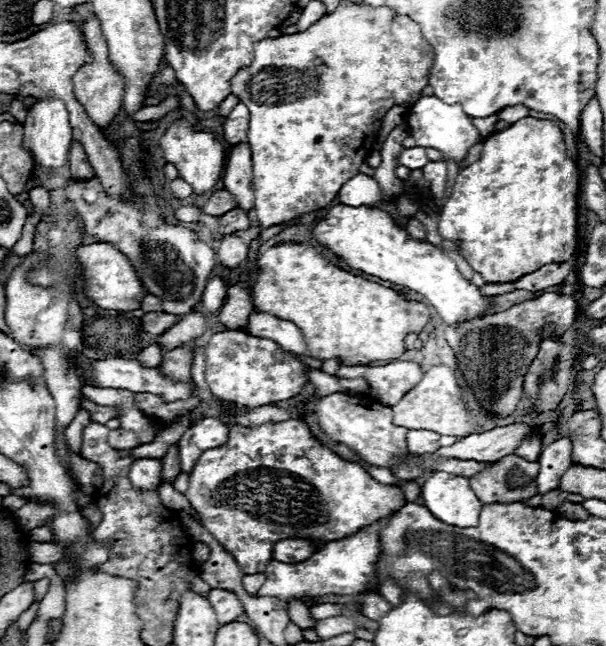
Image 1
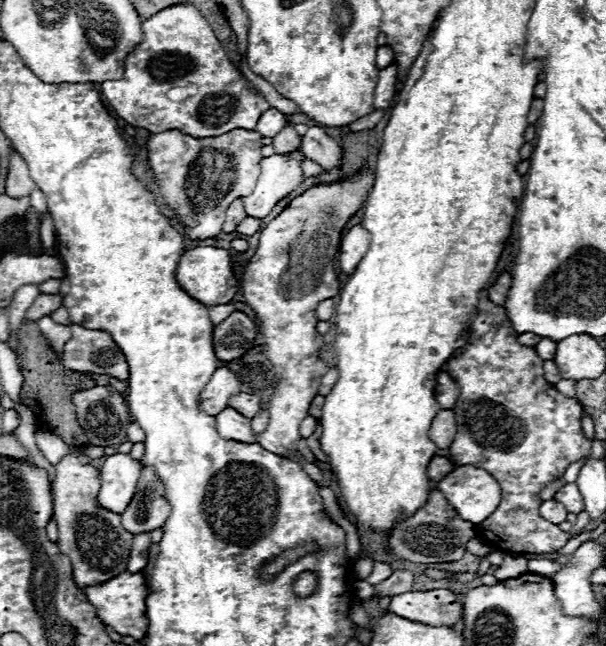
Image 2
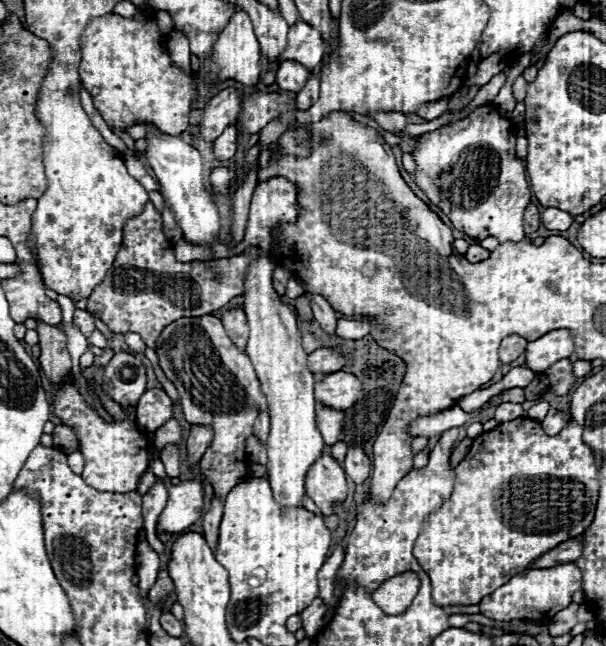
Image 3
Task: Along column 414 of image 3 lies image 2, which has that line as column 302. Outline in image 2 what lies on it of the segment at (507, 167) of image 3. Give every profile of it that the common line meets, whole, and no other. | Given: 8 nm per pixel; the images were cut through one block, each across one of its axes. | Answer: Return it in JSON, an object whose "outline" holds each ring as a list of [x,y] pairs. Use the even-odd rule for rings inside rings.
{"outline":[[[300,148],[288,154],[272,154],[268,158],[262,158],[254,192],[242,198],[246,214],[252,218],[264,218],[282,198],[298,188],[304,180],[300,166],[304,158],[306,156]]]}

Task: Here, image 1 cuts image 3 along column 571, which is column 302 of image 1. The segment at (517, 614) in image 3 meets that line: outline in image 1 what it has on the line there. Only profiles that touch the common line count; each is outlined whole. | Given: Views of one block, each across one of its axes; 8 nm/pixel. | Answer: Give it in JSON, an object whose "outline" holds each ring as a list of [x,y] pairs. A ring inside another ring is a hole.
{"outline":[[[388,514],[386,518],[362,528],[360,532],[356,532],[348,538],[328,542],[306,562],[284,564],[278,560],[270,560],[264,570],[266,582],[260,586],[256,596],[258,598],[272,596],[272,598],[286,600],[286,602],[300,600],[310,608],[310,606],[318,604],[318,600],[314,600],[314,598],[324,598],[330,594],[352,596],[352,594],[360,594],[360,592],[368,590],[376,582],[376,562],[380,556],[380,530],[390,522],[392,516],[394,514]]]}

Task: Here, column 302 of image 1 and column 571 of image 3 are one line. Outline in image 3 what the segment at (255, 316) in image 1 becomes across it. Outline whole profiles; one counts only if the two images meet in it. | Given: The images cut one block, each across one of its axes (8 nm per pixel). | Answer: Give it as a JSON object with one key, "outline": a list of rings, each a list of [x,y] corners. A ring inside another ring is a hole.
{"outline":[[[552,330],[526,346],[526,366],[534,372],[544,372],[562,358],[570,358],[574,342],[568,330]]]}

